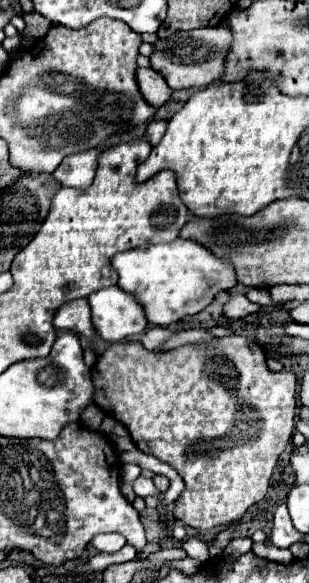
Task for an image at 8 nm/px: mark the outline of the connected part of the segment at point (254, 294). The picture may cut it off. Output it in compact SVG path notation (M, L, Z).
M249 289L247 291L247 297L249 297L249 301L255 301L255 303L259 303L259 305L263 305L263 307L277 307L275 303L273 303L273 299L271 299L271 295L269 295L269 291L267 289Z

